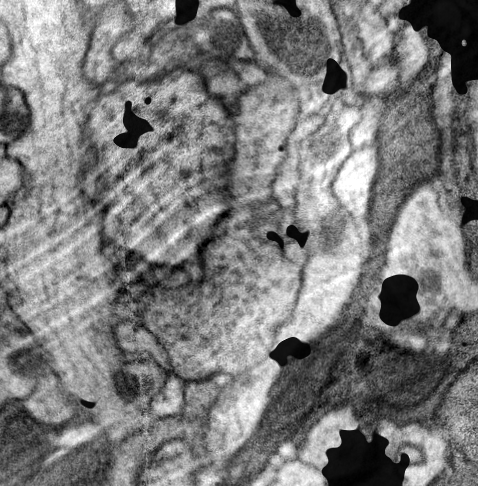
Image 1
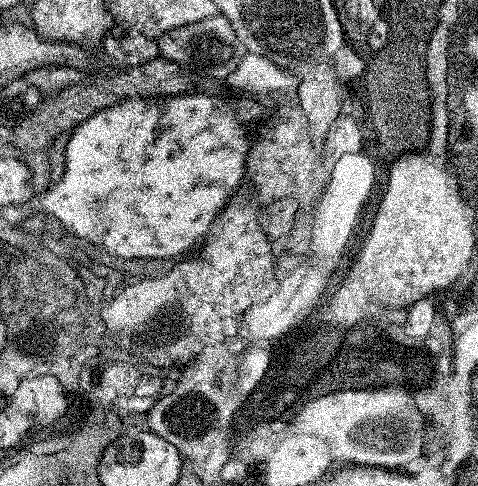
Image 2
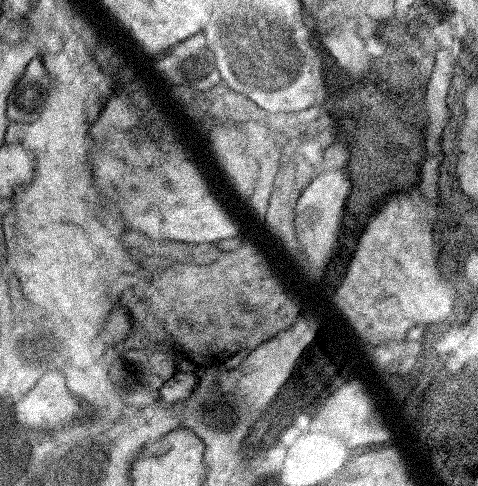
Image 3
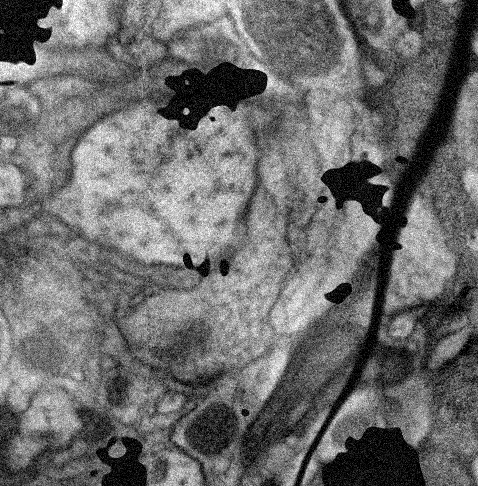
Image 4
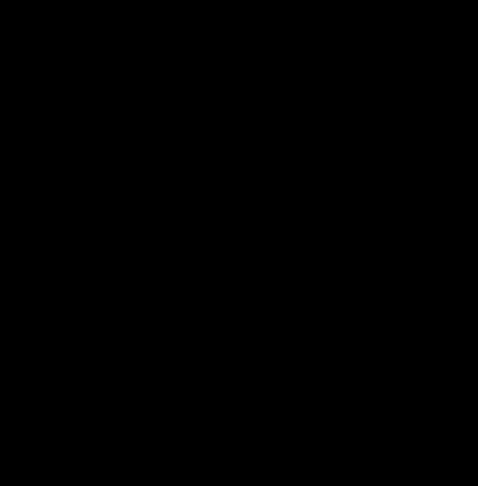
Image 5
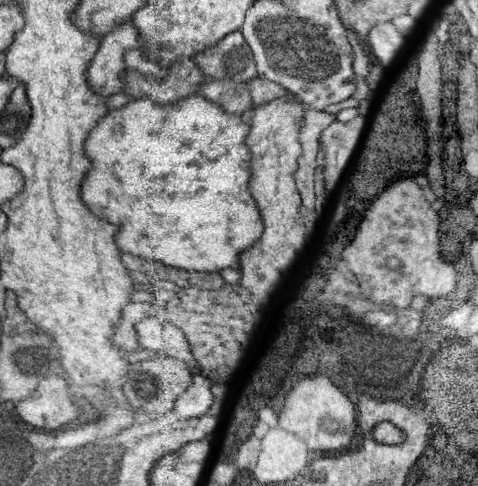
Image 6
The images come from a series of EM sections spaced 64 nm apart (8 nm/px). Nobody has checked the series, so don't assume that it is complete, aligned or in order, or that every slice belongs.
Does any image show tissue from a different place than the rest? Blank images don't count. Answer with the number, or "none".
none

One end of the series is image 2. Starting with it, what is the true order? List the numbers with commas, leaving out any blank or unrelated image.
2, 4, 3, 6, 1

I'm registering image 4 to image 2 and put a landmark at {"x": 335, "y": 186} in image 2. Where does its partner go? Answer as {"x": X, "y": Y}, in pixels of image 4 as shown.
{"x": 350, "y": 208}

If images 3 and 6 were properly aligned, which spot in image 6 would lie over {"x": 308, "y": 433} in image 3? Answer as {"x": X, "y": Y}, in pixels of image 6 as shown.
{"x": 275, "y": 428}

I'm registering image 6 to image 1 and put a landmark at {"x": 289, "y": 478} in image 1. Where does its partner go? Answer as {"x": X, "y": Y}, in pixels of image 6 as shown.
{"x": 273, "y": 447}

